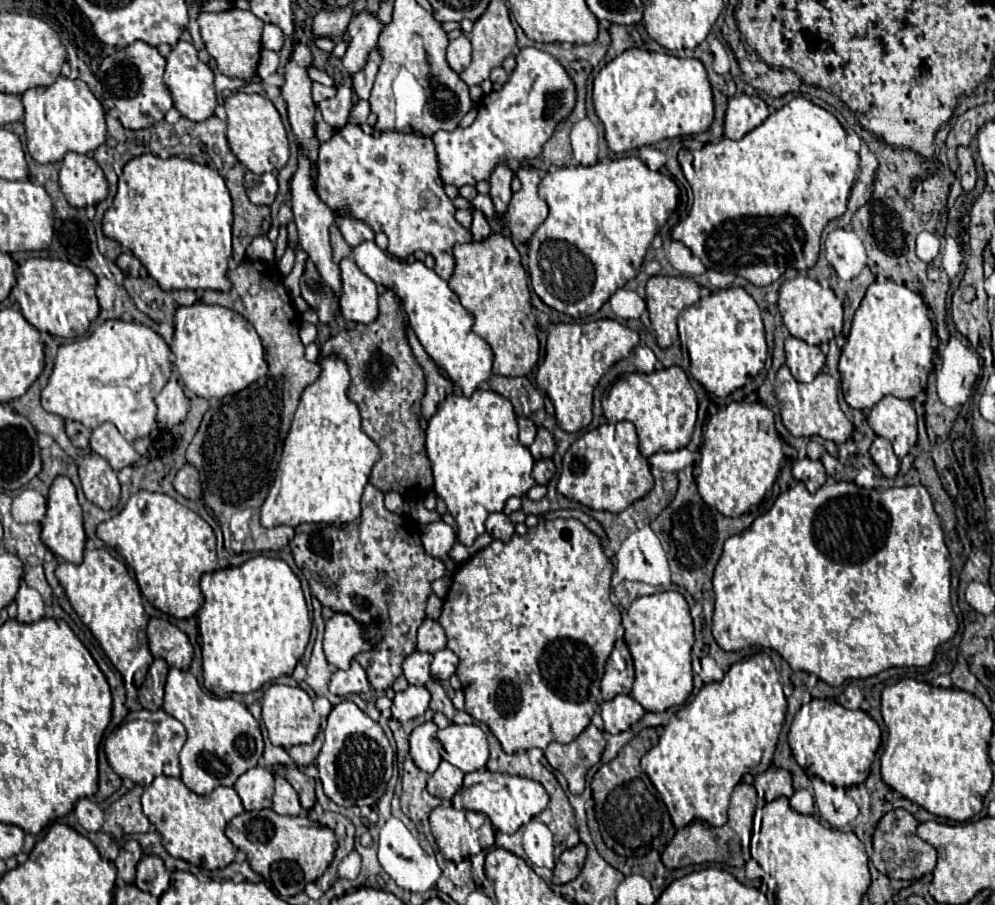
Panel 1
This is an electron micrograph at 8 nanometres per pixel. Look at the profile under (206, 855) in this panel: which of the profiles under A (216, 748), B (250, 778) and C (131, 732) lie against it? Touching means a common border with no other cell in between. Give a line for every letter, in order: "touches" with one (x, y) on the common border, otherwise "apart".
A: touches (198, 793)
B: touches (239, 797)
C: touches (161, 774)

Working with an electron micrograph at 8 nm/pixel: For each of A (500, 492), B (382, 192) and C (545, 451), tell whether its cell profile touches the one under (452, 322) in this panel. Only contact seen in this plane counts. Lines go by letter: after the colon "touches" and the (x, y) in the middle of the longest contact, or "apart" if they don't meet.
A: touches (472, 393)
B: touches (439, 275)
C: apart

